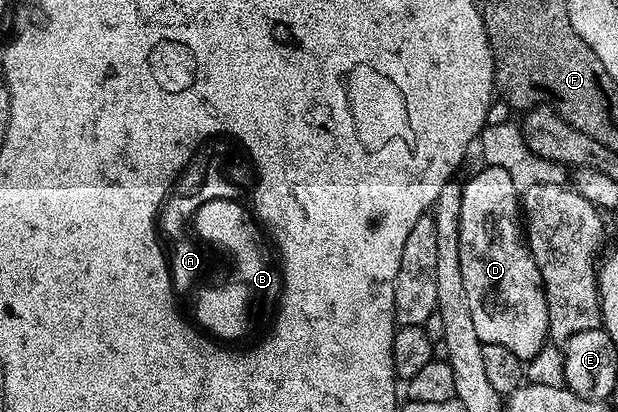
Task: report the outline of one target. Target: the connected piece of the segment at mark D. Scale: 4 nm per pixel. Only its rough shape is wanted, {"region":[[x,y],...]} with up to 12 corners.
{"region":[[510,174],[462,184],[474,330],[527,362],[549,343]]}

